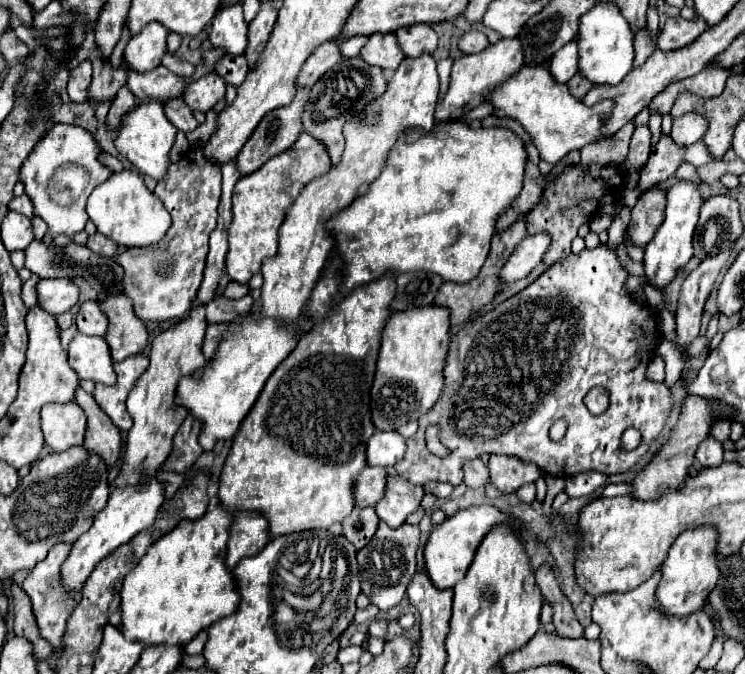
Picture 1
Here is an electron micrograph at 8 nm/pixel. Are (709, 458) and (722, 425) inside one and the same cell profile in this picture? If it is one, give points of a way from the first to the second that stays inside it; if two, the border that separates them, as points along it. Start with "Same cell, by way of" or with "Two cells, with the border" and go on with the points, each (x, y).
Two cells, with the border (711, 435), (719, 443), (723, 444)

